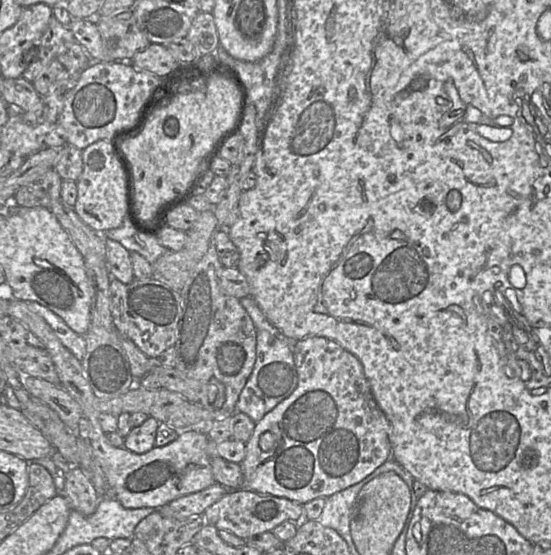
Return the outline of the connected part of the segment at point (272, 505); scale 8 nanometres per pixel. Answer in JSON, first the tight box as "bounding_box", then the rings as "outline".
{"bounding_box":[203,489,304,539],"outline":[[[243,489],[227,492],[220,500],[208,507],[203,514],[208,525],[214,526],[218,530],[230,531],[243,539],[264,532],[272,532],[276,526],[285,521],[295,522],[304,518],[303,506],[295,501]]]}

